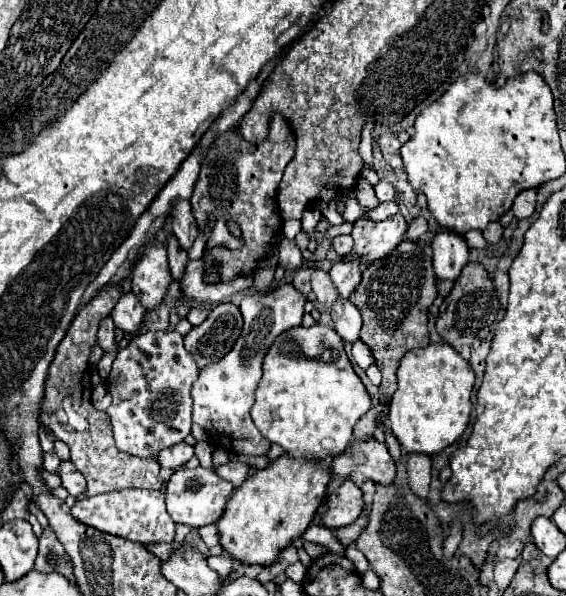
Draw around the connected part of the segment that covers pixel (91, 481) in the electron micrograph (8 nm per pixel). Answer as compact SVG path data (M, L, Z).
M108 284L100 288L94 298L80 306L76 318L72 320L64 340L58 344L56 356L50 364L48 378L44 384L44 398L40 408L40 424L54 434L54 438L68 444L72 454L72 464L84 474L88 482L88 496L102 492L124 490L124 488L150 488L160 490L162 480L158 476L160 466L156 460L138 460L134 456L122 454L114 446L112 426L106 412L100 412L92 406L92 384L90 384L90 364L88 358L96 346L98 324L104 316L110 316L114 304L122 296L122 284Z

